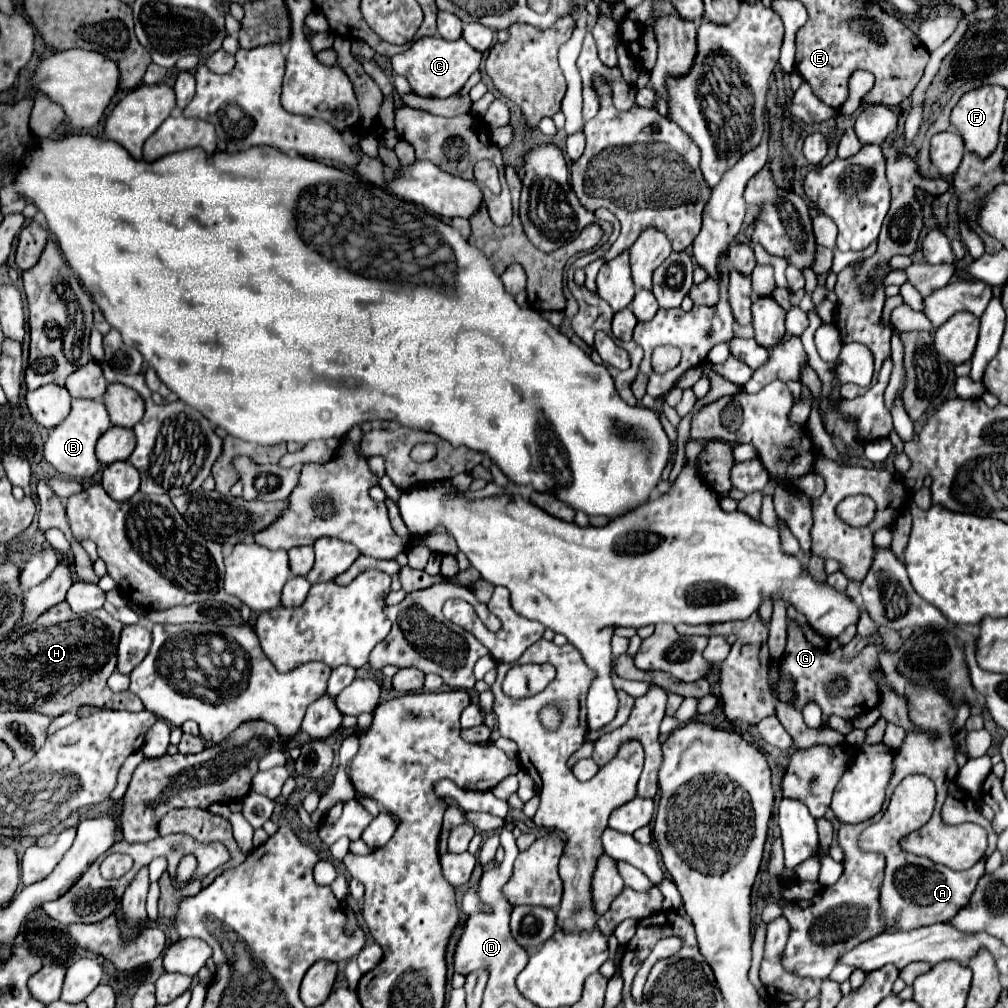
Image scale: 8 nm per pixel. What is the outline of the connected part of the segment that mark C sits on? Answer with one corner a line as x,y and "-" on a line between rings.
425,36
425,38
415,40
409,50
395,54
391,58
391,66
393,66
395,74
401,74
409,80
411,90
417,96
447,98
465,86
469,76
479,68
481,58
483,58
483,54
473,50
463,38
459,38
457,42
447,42
443,38

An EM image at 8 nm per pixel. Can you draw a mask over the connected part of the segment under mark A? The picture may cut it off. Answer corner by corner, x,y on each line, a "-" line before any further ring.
903,848
887,852
885,856
887,868
881,892
883,918
887,928
897,930
911,930
949,920
951,916
955,916
955,912
959,912
959,908
969,902
979,876
985,872
985,858
981,858
973,868
965,872
955,872
951,868
945,868
943,864
935,864
929,858
905,852

